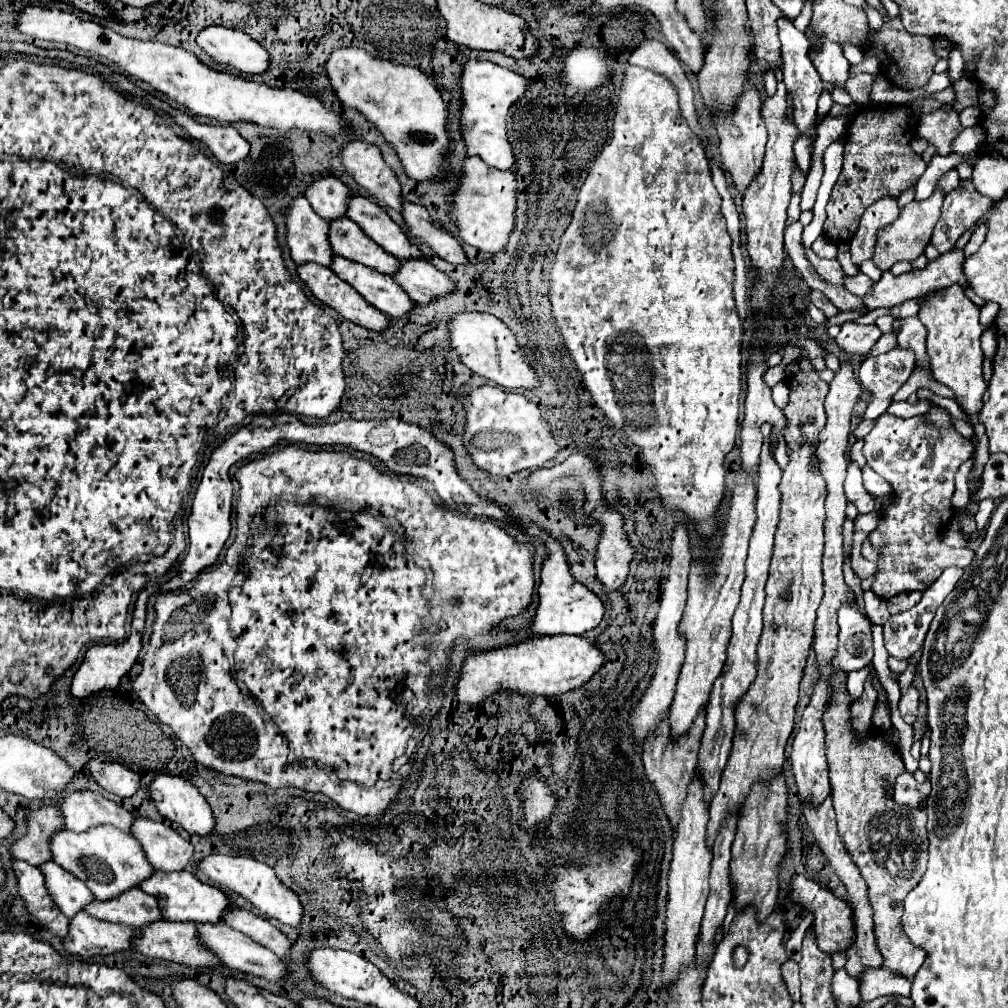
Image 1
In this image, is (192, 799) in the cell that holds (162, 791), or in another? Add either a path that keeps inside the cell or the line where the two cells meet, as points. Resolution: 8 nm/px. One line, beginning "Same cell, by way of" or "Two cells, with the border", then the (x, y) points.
Same cell, by way of (177, 790)

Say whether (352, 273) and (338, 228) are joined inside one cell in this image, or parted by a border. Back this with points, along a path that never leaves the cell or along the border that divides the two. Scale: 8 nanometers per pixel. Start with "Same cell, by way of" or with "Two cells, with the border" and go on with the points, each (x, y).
Two cells, with the border (333, 253), (343, 256), (343, 259), (351, 260), (351, 263), (363, 264), (363, 267), (373, 268), (375, 271), (392, 277)

